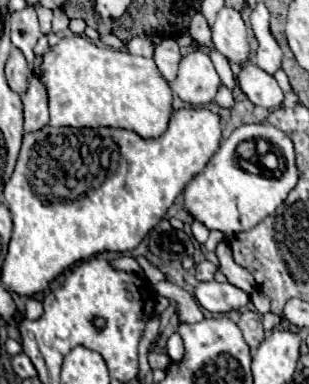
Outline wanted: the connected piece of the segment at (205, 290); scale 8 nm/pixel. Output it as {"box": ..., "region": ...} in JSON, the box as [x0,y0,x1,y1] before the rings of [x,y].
{"box":[195,281,251,315],"region":[[[217,281],[199,283],[195,295],[197,295],[201,307],[215,315],[239,311],[239,309],[247,307],[251,301],[251,297],[245,291],[241,291],[239,287],[235,287],[231,283],[217,283]]]}

